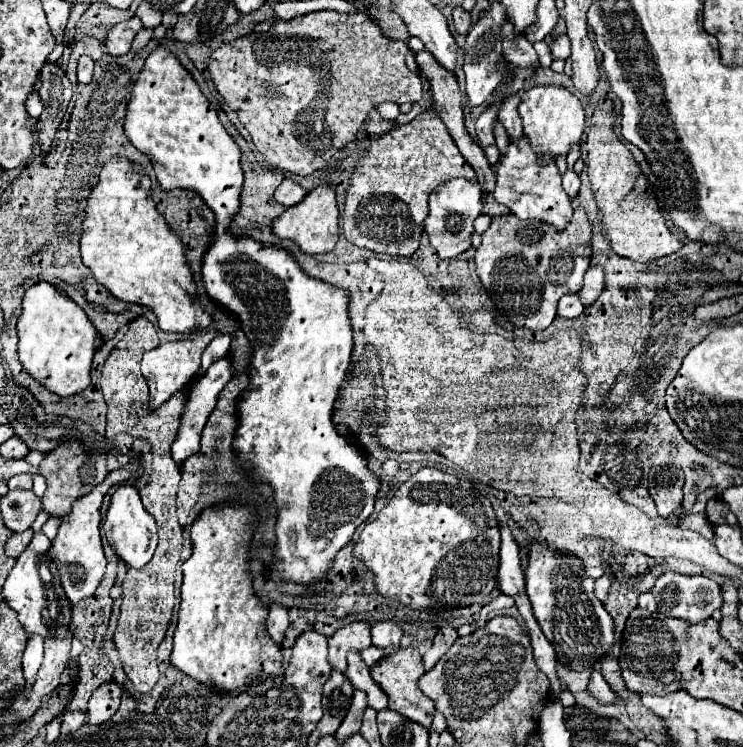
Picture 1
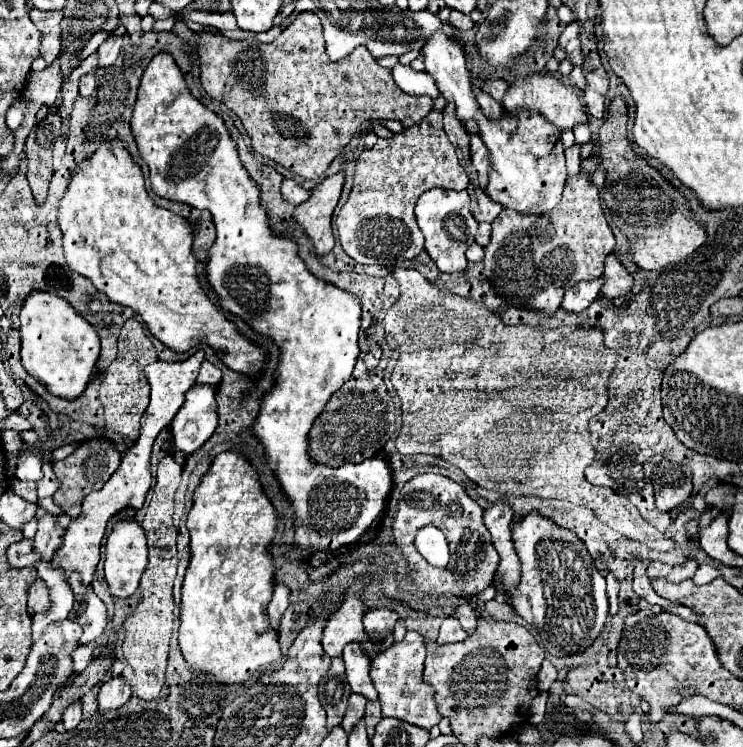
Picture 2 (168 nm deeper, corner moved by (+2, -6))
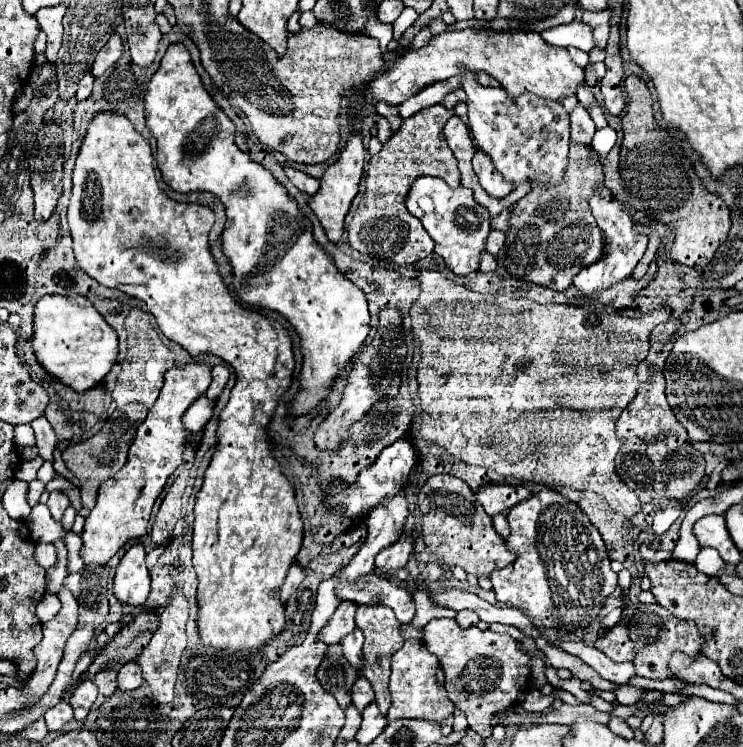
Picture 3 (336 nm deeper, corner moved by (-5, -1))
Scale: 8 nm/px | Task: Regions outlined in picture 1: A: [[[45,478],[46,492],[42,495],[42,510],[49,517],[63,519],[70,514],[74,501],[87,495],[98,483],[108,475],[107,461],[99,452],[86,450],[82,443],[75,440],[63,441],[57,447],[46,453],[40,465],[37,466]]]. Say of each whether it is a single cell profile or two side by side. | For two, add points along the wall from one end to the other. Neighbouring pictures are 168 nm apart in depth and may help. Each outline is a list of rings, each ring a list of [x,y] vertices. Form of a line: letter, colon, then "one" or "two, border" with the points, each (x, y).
A: one

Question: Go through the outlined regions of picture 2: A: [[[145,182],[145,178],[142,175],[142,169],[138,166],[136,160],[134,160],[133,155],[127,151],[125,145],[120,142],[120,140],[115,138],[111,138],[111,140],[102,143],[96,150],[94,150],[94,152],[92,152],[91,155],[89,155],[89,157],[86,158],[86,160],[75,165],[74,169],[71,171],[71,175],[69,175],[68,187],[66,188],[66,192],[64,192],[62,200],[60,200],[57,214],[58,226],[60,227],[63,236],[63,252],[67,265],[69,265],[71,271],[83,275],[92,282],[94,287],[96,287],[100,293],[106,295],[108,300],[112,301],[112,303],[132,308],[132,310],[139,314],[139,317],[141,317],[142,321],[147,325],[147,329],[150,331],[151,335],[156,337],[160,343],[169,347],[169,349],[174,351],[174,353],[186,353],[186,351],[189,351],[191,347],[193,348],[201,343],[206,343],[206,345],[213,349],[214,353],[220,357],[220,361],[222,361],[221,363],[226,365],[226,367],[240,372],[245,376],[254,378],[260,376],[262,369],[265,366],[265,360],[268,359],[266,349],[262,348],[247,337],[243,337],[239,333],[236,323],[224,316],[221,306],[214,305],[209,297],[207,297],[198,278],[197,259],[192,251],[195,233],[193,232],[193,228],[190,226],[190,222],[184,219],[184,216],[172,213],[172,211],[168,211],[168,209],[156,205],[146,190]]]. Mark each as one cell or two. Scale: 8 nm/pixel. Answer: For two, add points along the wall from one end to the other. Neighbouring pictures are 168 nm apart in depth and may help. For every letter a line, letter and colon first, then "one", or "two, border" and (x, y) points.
A: one

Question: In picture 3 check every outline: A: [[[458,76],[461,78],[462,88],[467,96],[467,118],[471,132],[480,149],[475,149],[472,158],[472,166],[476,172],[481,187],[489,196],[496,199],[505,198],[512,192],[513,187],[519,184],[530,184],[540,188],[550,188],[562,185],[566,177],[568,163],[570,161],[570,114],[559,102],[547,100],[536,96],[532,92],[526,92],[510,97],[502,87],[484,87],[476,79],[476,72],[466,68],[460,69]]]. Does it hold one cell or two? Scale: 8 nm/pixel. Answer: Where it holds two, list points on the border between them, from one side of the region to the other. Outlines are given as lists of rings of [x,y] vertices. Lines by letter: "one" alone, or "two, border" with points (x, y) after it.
A: two, border (480, 149), (490, 159), (491, 165), (512, 187)

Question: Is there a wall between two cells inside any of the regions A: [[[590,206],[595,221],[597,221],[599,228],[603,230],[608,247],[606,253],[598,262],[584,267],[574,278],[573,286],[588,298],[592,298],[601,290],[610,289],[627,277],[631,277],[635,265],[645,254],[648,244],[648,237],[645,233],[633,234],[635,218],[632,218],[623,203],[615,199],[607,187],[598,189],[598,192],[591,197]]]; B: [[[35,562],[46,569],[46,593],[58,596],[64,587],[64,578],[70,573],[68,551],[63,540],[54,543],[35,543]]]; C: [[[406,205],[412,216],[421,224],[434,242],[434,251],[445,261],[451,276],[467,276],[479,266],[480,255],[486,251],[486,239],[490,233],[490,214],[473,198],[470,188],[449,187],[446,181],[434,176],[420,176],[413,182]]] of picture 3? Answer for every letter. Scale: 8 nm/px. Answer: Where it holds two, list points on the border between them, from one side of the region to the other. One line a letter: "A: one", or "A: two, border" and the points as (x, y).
A: one
B: two, border (53, 543), (55, 560), (52, 565), (45, 568)
C: one

